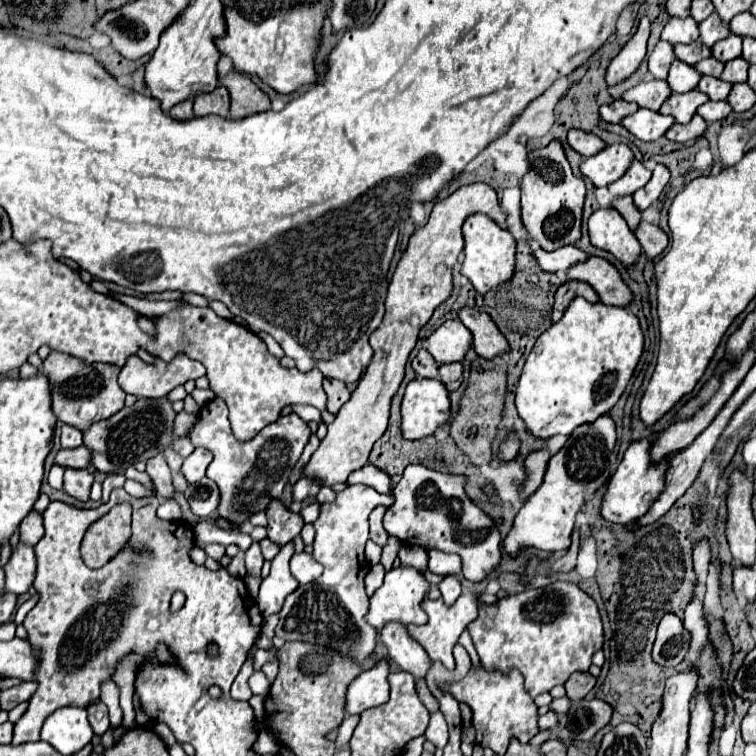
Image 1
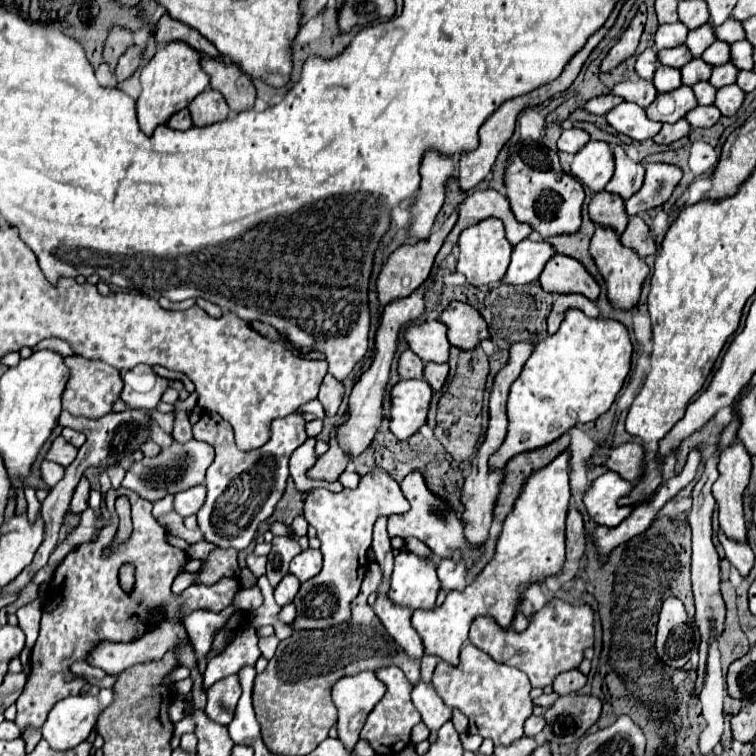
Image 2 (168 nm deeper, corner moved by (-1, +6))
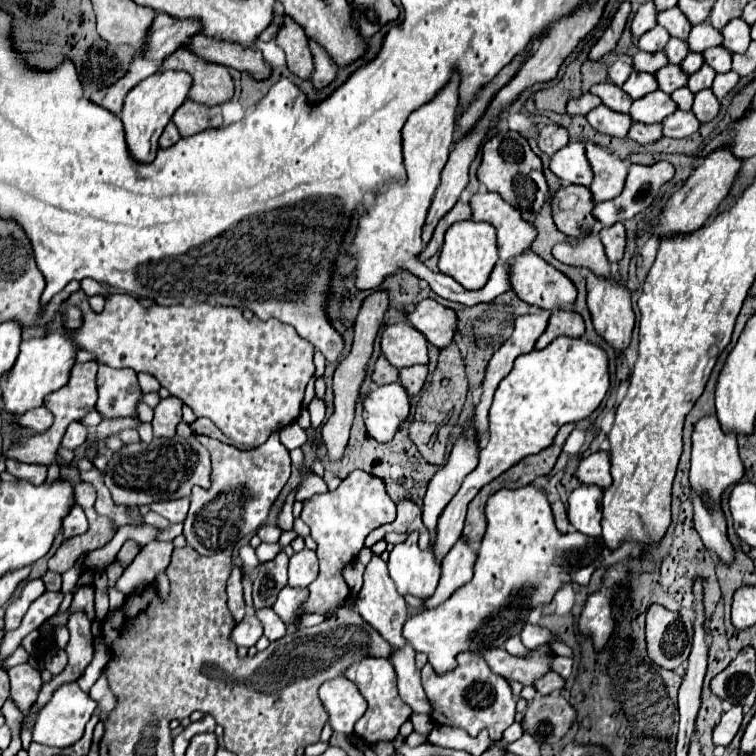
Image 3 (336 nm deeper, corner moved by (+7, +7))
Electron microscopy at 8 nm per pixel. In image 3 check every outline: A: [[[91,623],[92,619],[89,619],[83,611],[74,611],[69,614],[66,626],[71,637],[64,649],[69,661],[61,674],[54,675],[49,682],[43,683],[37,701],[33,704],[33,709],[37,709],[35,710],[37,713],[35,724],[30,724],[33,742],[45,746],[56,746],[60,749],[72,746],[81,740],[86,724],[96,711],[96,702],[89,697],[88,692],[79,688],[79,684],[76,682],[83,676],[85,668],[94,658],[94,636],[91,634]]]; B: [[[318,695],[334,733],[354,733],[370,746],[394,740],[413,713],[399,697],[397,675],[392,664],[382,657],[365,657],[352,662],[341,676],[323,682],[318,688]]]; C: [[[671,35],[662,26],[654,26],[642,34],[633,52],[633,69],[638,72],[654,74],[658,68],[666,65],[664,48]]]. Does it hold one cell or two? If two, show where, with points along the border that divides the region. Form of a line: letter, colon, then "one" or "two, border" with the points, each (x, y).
A: two, border (75, 682), (71, 681), (61, 685), (37, 709)
B: two, border (342, 675), (354, 683), (366, 704), (365, 711), (353, 725), (354, 732)
C: two, border (636, 50), (649, 52), (663, 51)

